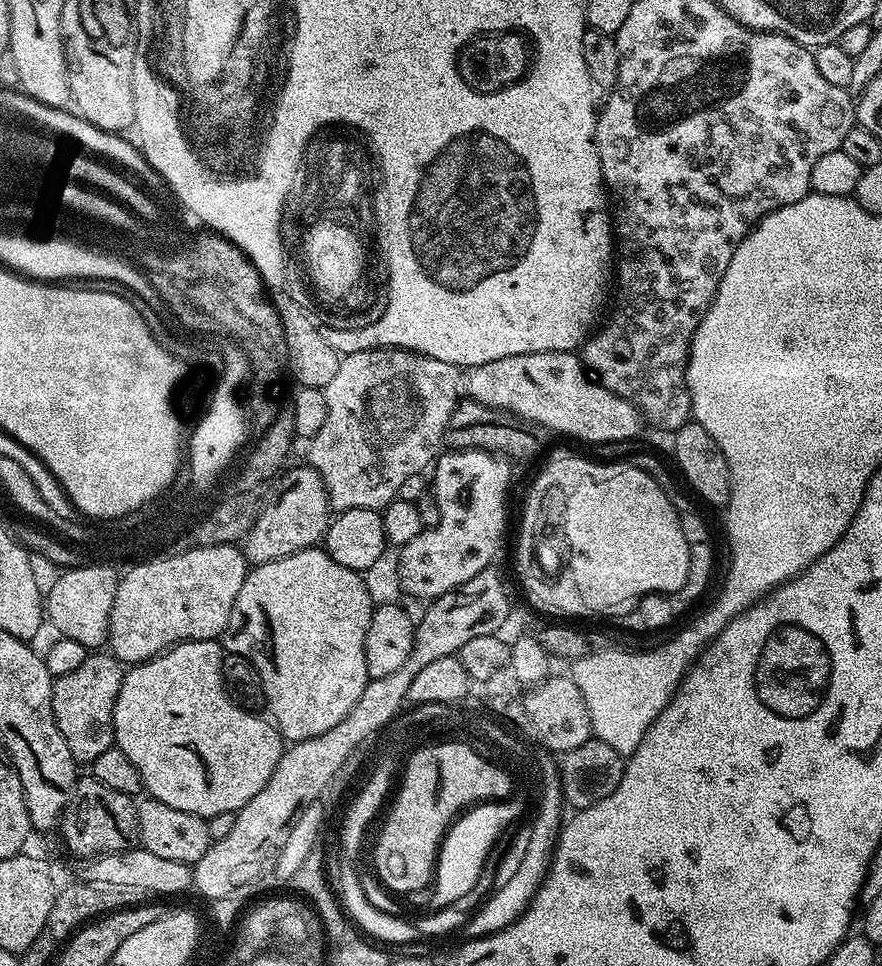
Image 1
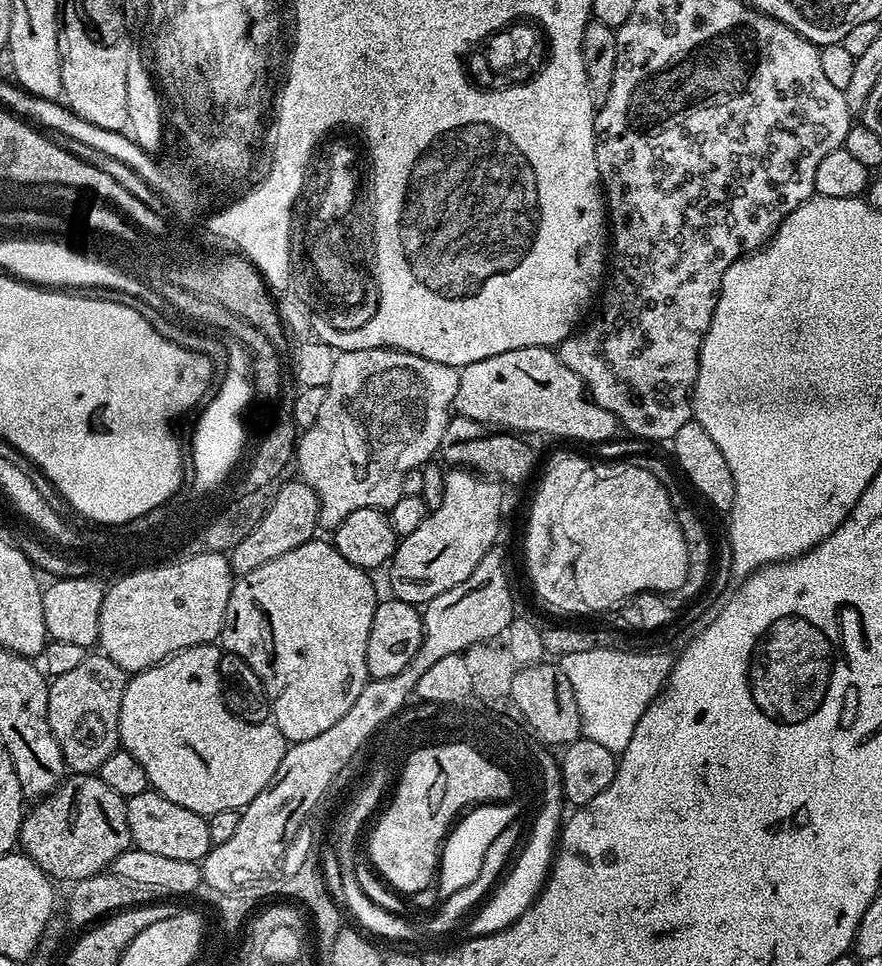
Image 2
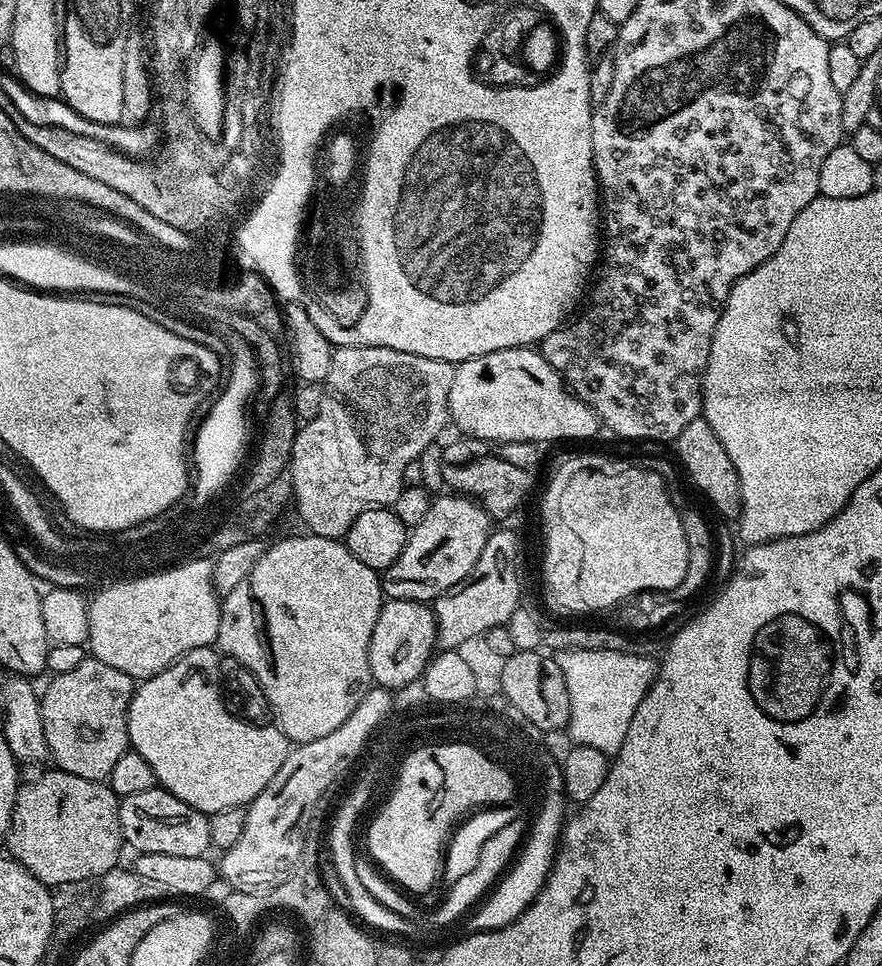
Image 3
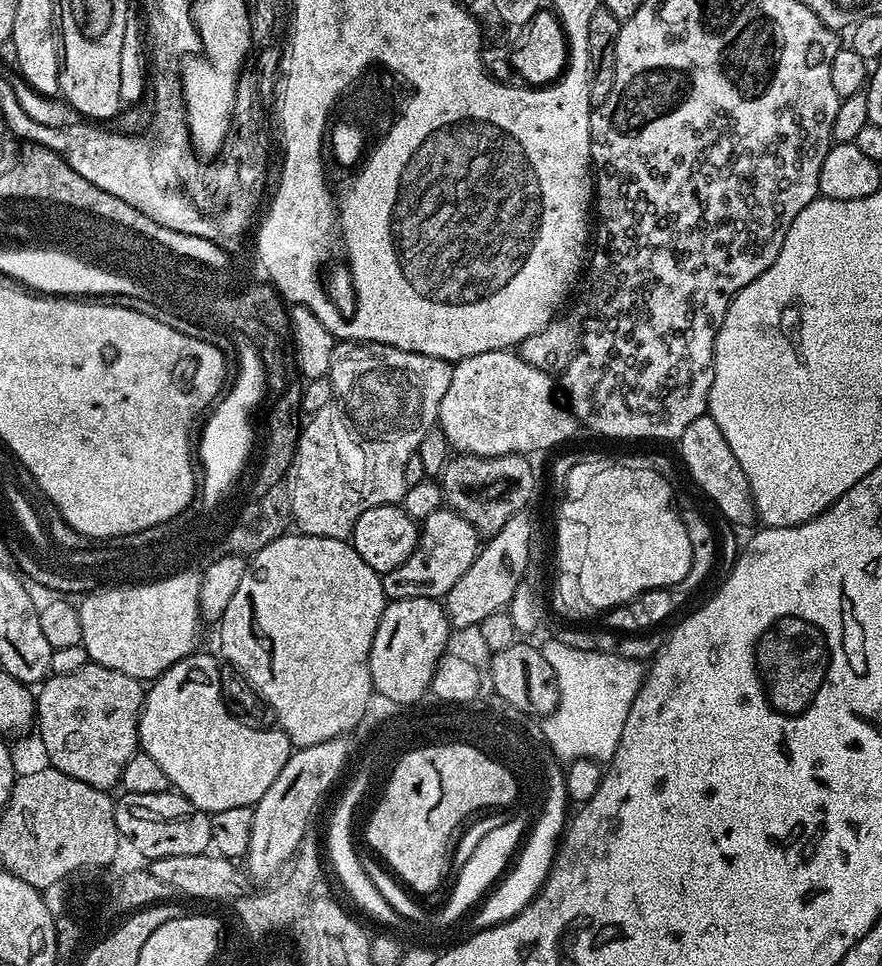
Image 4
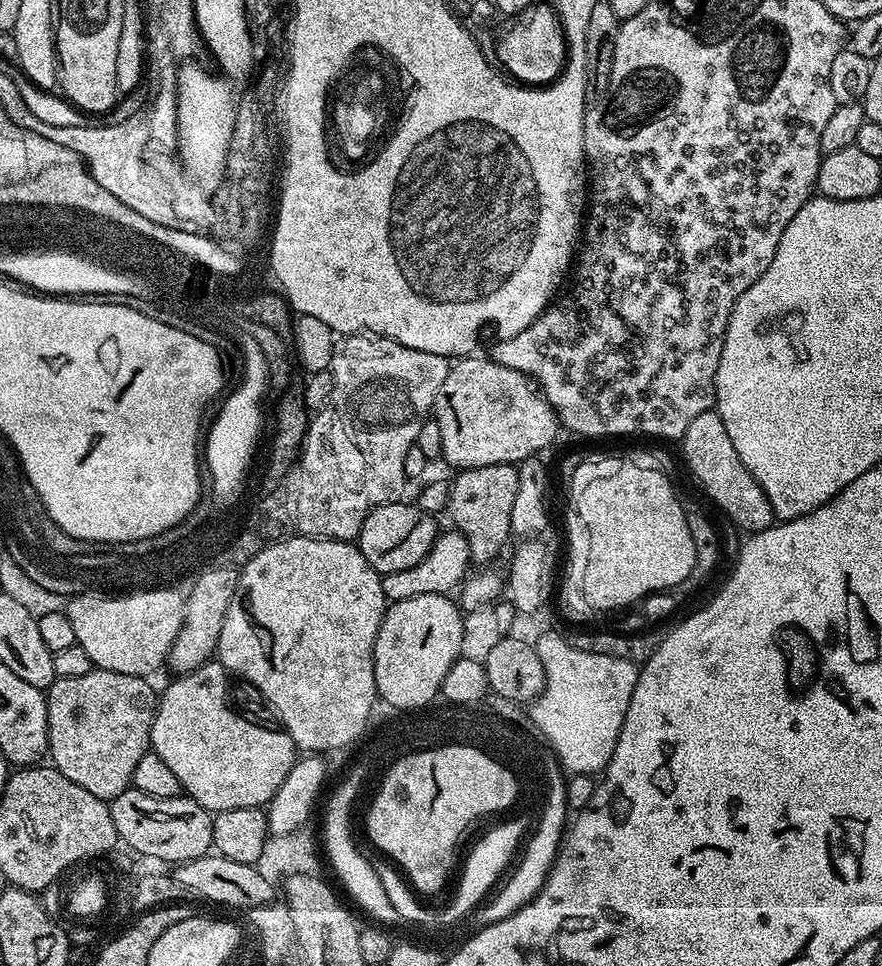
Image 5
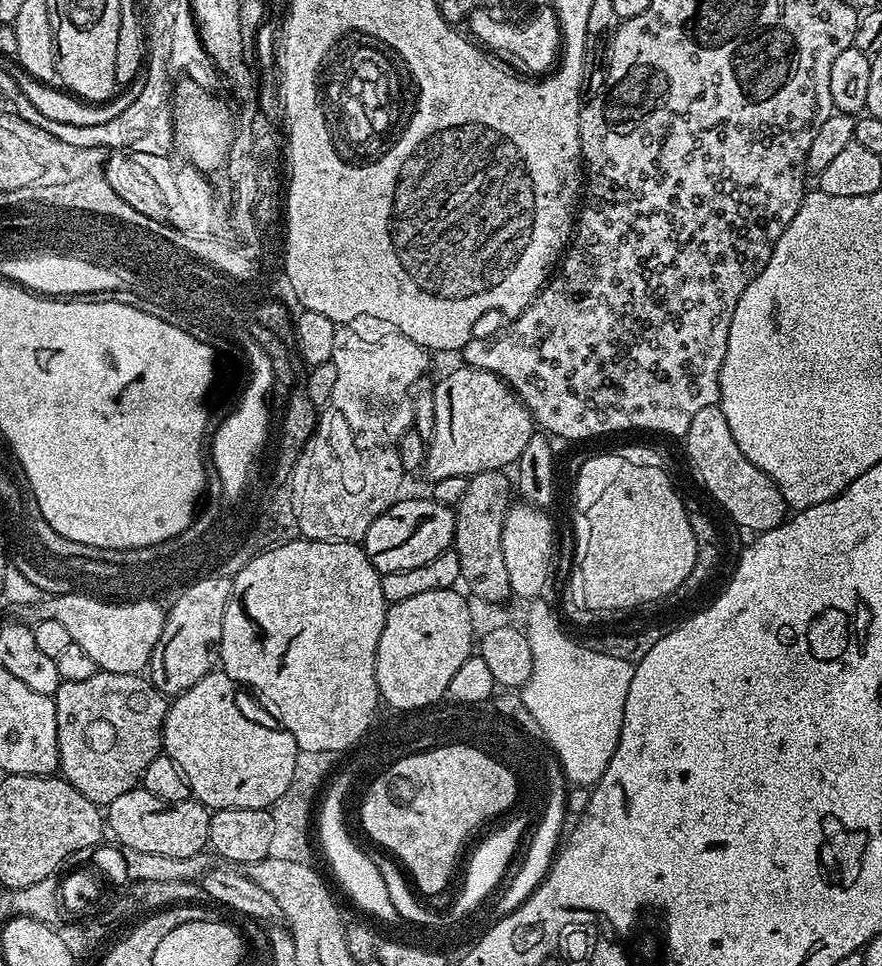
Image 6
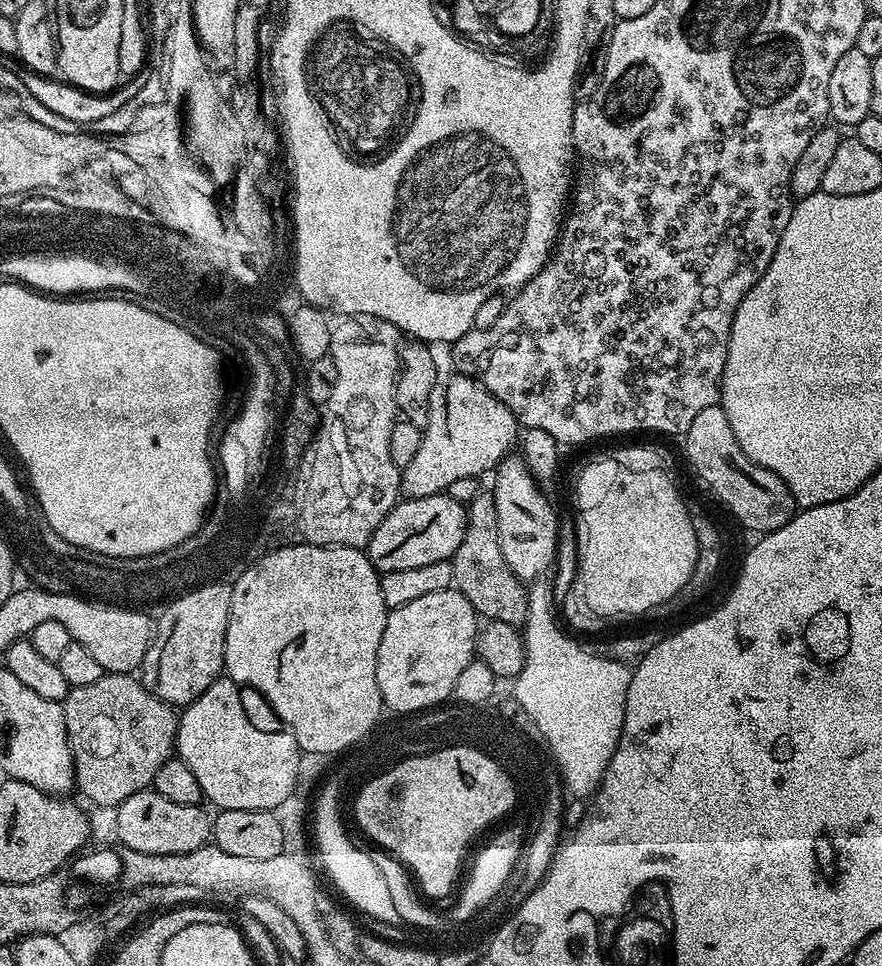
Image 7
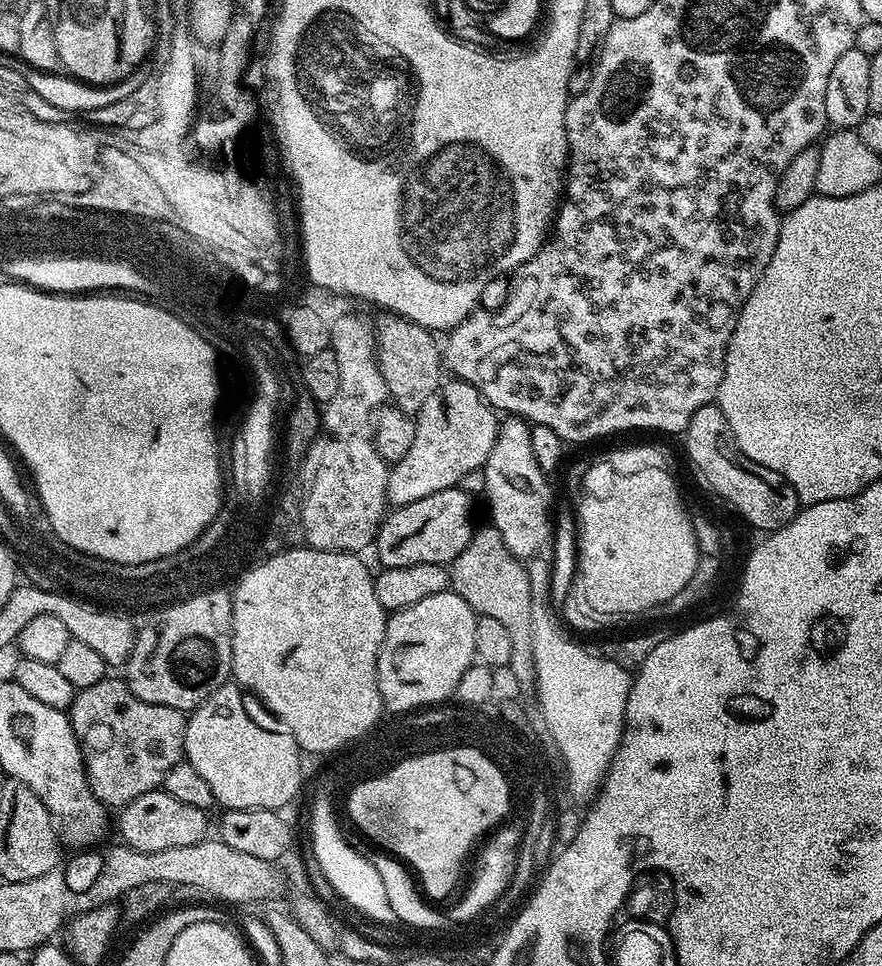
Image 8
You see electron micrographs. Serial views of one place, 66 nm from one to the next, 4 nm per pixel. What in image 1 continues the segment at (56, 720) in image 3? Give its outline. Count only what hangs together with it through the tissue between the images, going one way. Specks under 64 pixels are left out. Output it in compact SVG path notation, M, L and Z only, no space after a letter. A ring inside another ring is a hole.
M100 650L90 654L82 666L77 666L71 674L55 677L52 686L52 709L54 722L58 722L58 730L62 730L62 738L66 738L66 746L70 746L70 754L77 765L91 765L102 750L113 747L114 706L118 698L118 690L124 681L125 665L107 651Z

